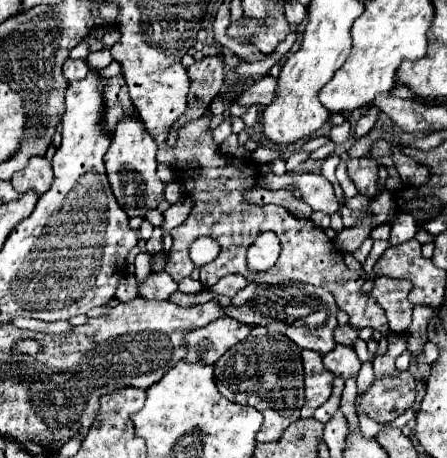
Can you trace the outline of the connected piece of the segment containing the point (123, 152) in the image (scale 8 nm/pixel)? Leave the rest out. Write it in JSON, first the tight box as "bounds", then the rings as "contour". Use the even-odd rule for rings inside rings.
{"bounds":[105,115,165,217],"contour":[[[125,115],[111,137],[111,145],[105,153],[105,167],[111,191],[117,199],[117,203],[127,211],[129,217],[145,215],[149,209],[157,209],[157,205],[165,199],[163,197],[163,183],[155,175],[157,161],[155,161],[157,145],[149,131],[145,129],[143,121],[137,115]]]}

